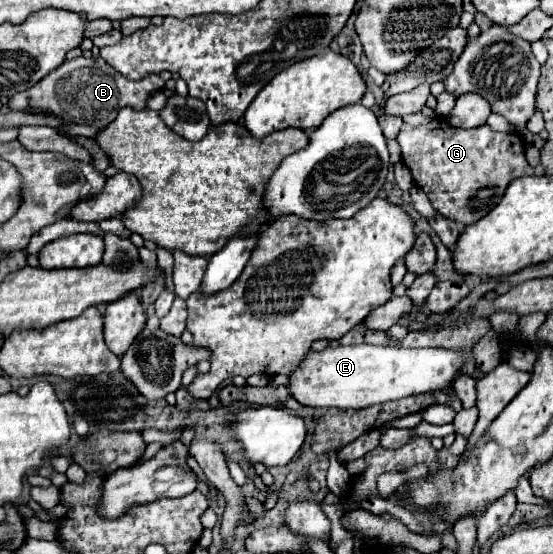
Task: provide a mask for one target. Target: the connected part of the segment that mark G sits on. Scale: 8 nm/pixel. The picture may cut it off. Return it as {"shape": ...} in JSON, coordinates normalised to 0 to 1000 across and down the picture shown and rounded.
{"shape":[[[803,220],[785,235],[731,224],[716,253],[727,267],[727,292],[738,300],[749,329],[770,347],[792,386],[835,408],[850,408],[875,394],[904,365],[929,321],[966,314],[966,303],[951,292],[948,253],[940,242],[893,238],[882,224],[864,231],[825,231]]]}

